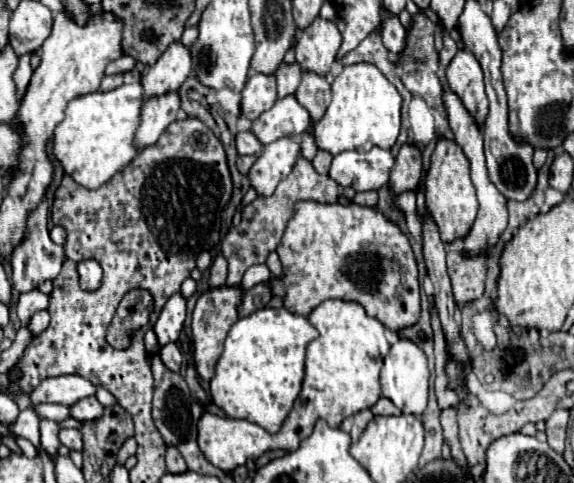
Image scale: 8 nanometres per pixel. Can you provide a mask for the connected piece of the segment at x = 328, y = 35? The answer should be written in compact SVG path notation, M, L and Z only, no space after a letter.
M316 17L314 23L302 31L296 43L296 63L300 63L302 71L328 75L330 65L336 61L340 43L342 37L336 23Z

